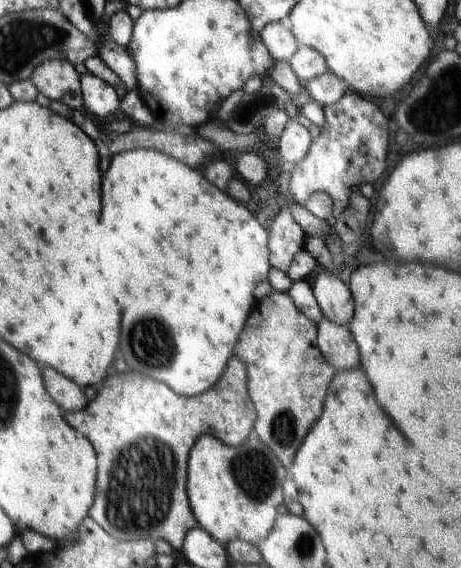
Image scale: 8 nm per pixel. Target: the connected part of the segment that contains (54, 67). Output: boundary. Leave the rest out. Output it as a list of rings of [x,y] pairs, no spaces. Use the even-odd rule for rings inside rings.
[[[53,59],[36,66],[31,78],[38,92],[51,101],[65,103],[73,111],[83,112],[80,74],[69,61]]]

